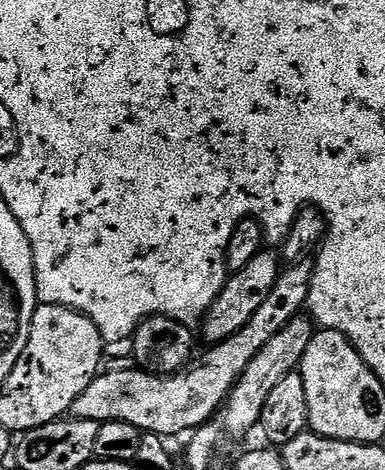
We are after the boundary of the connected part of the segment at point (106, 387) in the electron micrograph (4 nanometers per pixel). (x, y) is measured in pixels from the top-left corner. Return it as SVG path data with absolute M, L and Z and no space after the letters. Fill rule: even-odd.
M302 258L288 263L280 271L269 298L261 302L260 308L249 318L249 322L239 332L235 332L221 344L208 347L194 357L182 369L171 375L152 375L147 371L107 372L96 375L95 379L81 390L77 402L73 402L70 415L77 420L116 420L129 422L140 433L172 438L190 433L207 423L223 406L232 386L238 382L239 375L253 362L257 350L288 324L292 318L304 311L307 291L311 288L313 264Z

